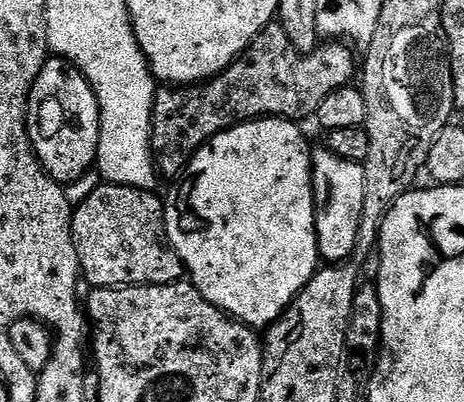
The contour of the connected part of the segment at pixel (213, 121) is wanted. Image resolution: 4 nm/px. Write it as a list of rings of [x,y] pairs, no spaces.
[[[277,22],[270,23],[264,31],[256,34],[256,38],[249,44],[244,51],[239,54],[235,60],[227,66],[224,71],[218,76],[213,76],[210,80],[204,80],[201,84],[188,84],[185,86],[162,86],[155,91],[154,105],[152,106],[152,120],[150,122],[150,154],[154,158],[154,167],[159,173],[162,172],[166,176],[181,177],[185,173],[186,166],[190,162],[191,156],[198,151],[200,146],[204,146],[216,134],[227,132],[229,128],[234,128],[238,124],[245,124],[248,120],[261,120],[263,118],[281,118],[283,120],[293,120],[295,122],[302,122],[305,116],[313,117],[317,113],[320,102],[324,102],[324,98],[328,98],[328,94],[332,94],[332,90],[340,90],[347,87],[351,83],[350,80],[355,79],[356,76],[356,60],[354,64],[355,53],[351,51],[345,43],[342,42],[322,42],[318,47],[312,49],[311,52],[305,54],[300,53],[294,49],[292,42],[288,42],[288,34],[284,34],[281,24]]]

